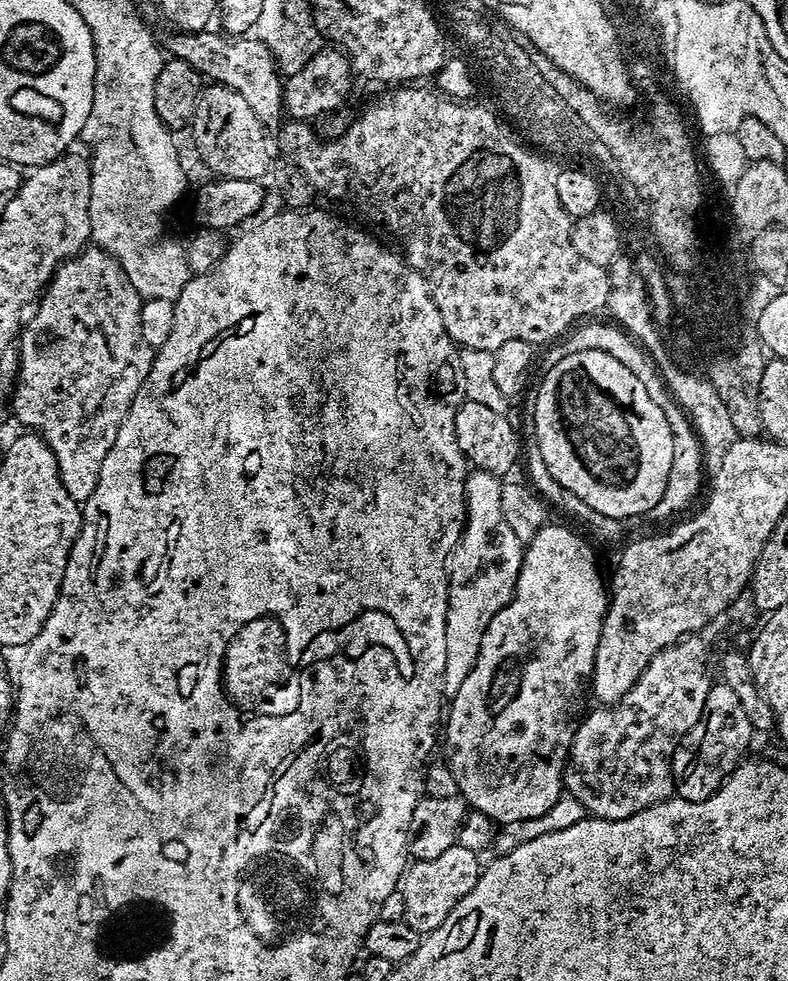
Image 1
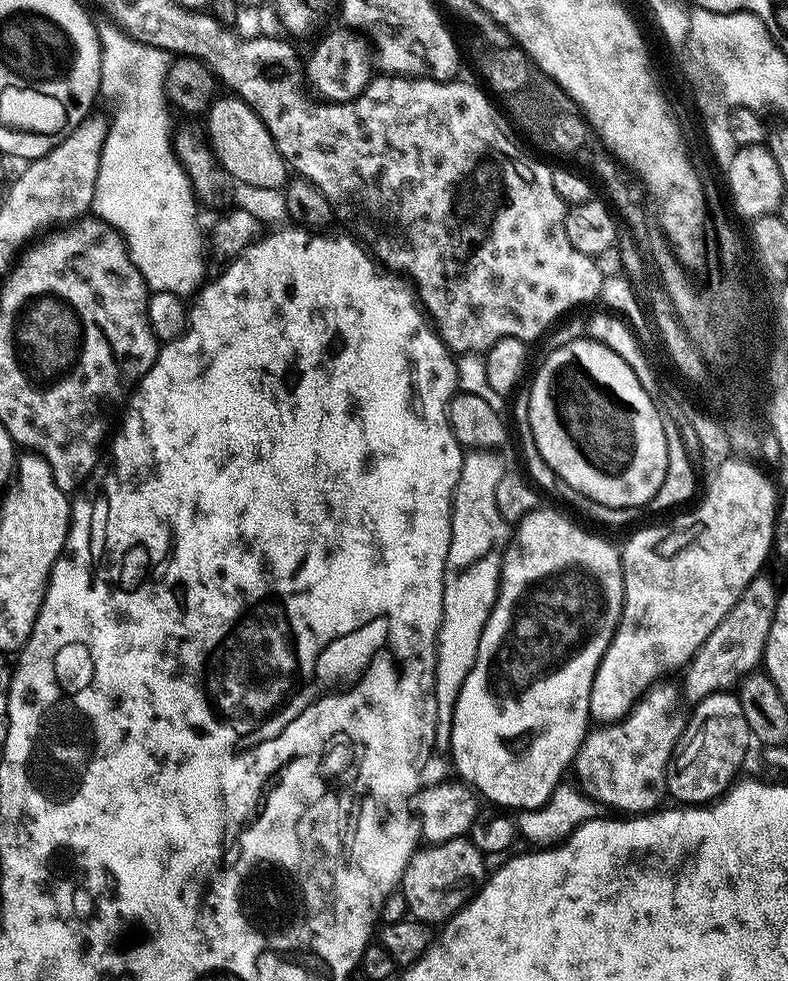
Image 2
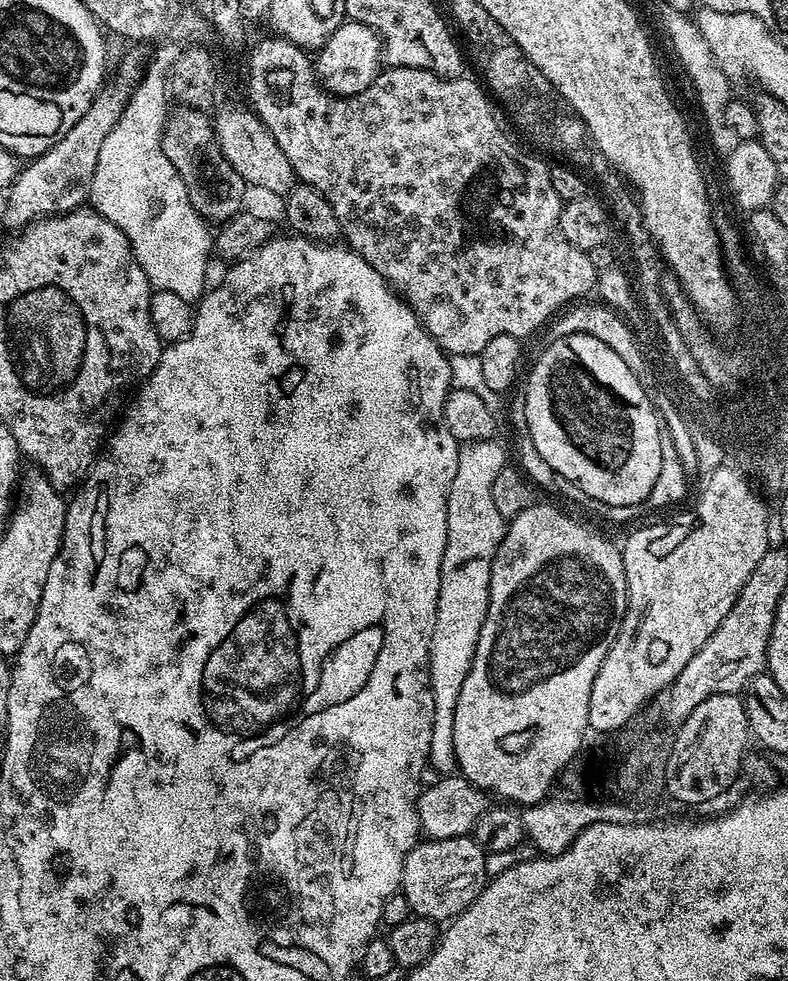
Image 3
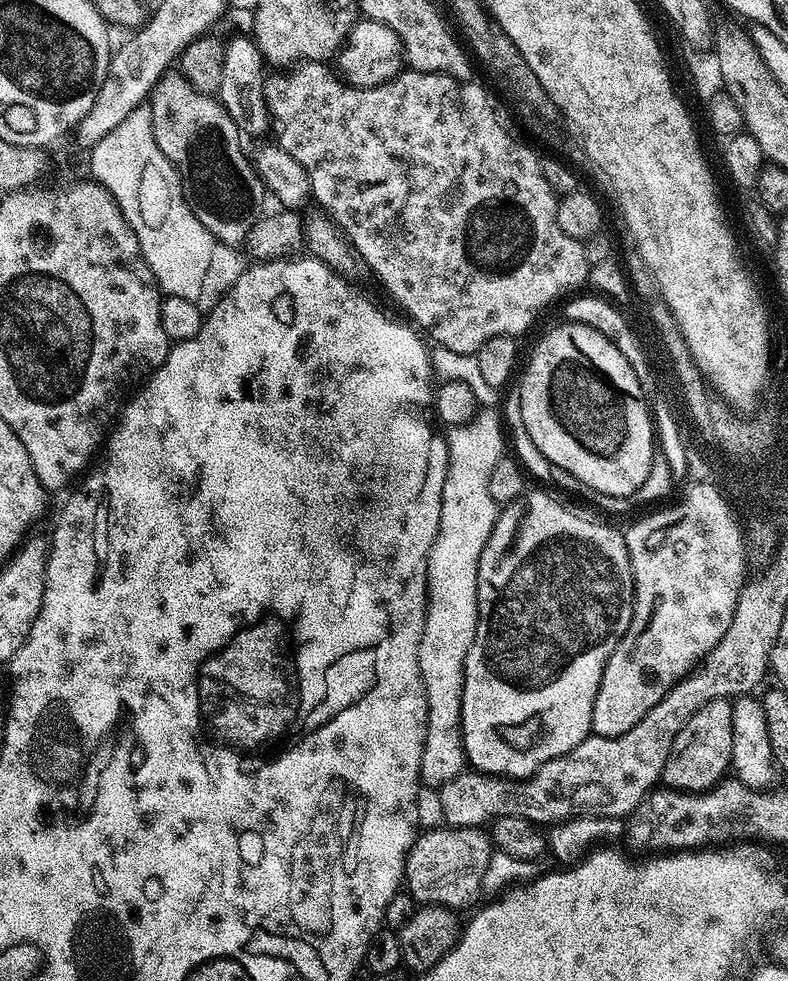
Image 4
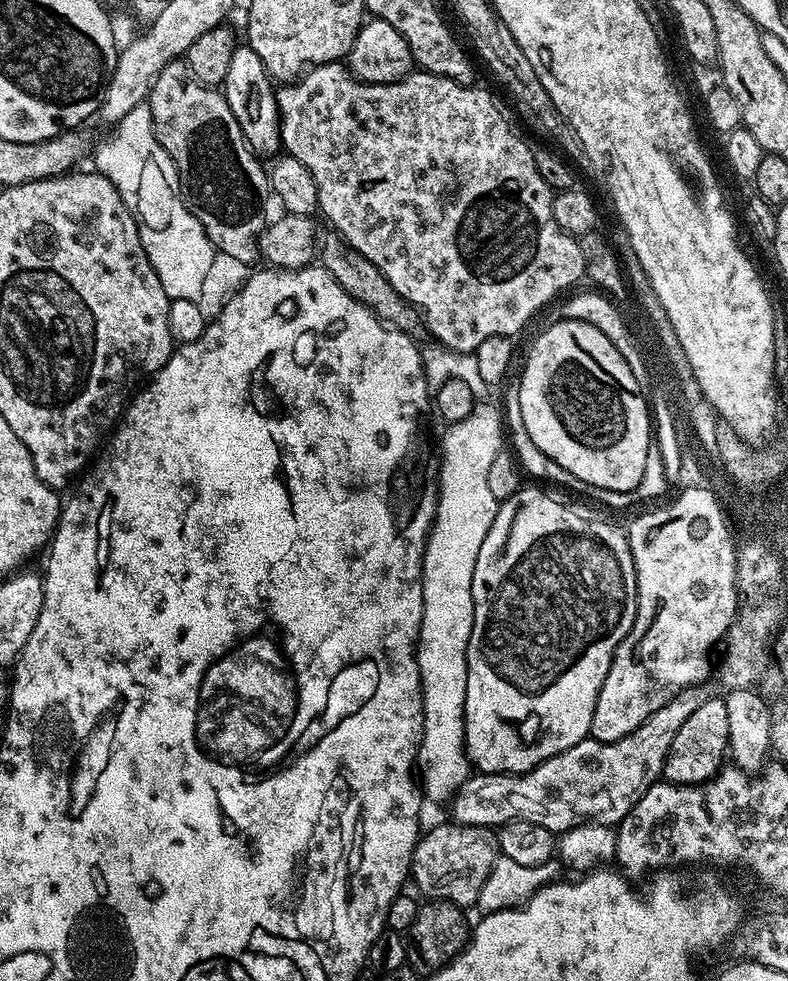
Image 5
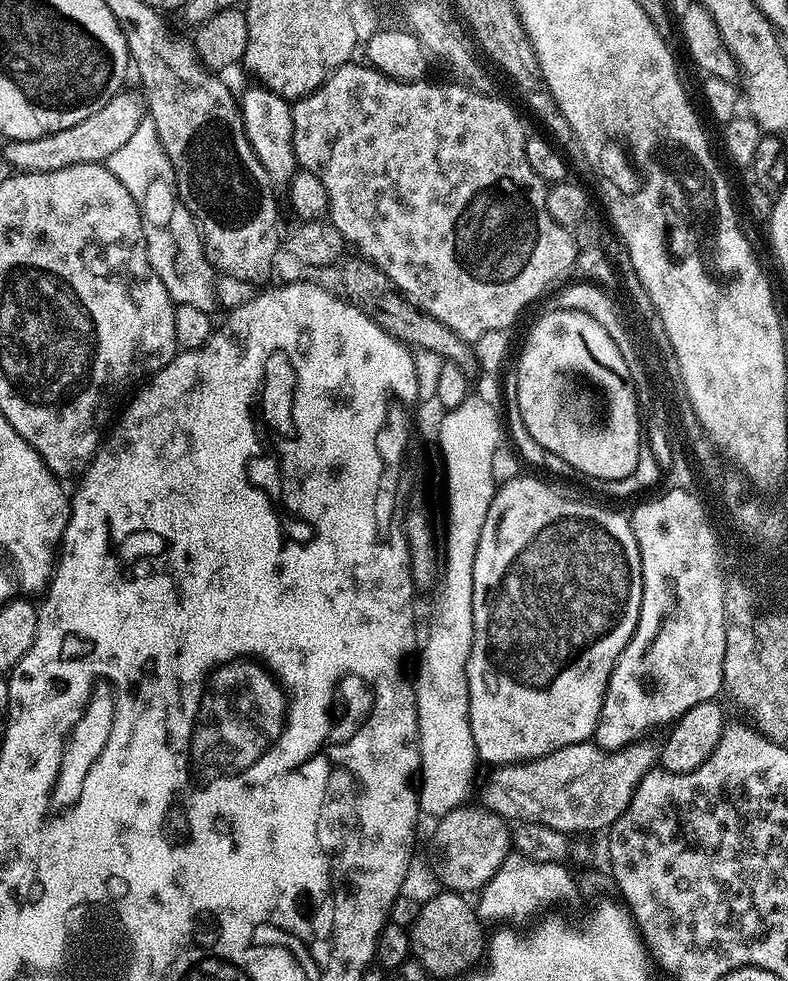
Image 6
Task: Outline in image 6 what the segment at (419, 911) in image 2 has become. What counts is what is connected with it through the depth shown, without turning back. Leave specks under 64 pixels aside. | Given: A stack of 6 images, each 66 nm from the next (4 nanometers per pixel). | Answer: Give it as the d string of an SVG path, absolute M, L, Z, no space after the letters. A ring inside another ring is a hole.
M461 806L439 817L437 829L430 837L432 849L428 856L432 859L431 875L447 891L476 894L510 853L510 828L501 816L495 816L479 807L468 807Z

